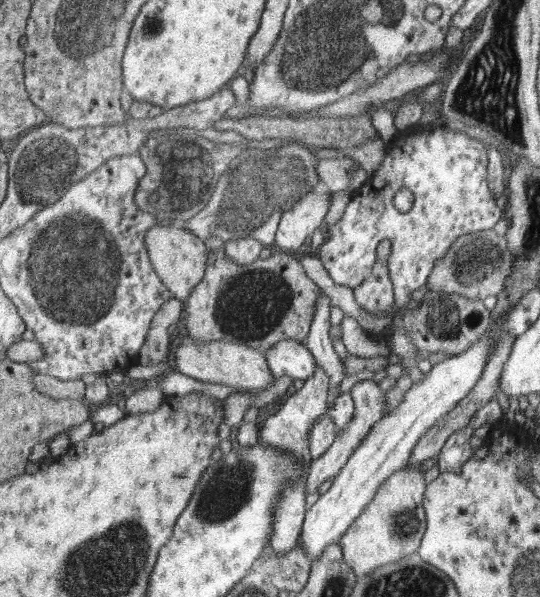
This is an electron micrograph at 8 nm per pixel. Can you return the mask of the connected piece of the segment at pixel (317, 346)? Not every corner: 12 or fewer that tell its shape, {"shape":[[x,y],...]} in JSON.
{"shape":[[324,293],[304,344],[331,377],[330,405],[342,394],[345,371],[331,337],[331,303]]}

